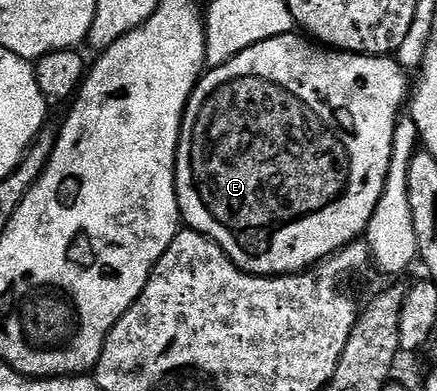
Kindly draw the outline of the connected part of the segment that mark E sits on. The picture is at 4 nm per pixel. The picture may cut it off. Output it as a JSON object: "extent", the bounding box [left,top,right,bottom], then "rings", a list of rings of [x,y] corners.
{"extent":[175,33,409,277],"rings":[[[299,33],[278,35],[272,39],[266,39],[257,45],[253,45],[249,49],[245,49],[241,53],[237,53],[237,57],[233,57],[225,65],[210,68],[200,78],[199,84],[195,86],[195,91],[192,93],[191,99],[188,101],[187,108],[183,114],[183,127],[179,130],[179,148],[175,154],[175,192],[179,198],[179,213],[182,222],[190,230],[209,237],[240,269],[248,271],[250,275],[269,275],[272,277],[297,275],[314,267],[316,263],[323,262],[324,259],[330,259],[335,252],[340,251],[342,247],[348,247],[349,244],[356,242],[366,232],[369,221],[381,201],[381,193],[385,189],[385,181],[387,180],[389,165],[391,164],[391,154],[393,153],[393,133],[400,126],[399,110],[402,107],[404,110],[405,104],[409,99],[409,79],[407,83],[407,77],[409,77],[408,72],[400,67],[394,58],[384,57],[382,55],[352,55],[350,51],[328,49]]]}

